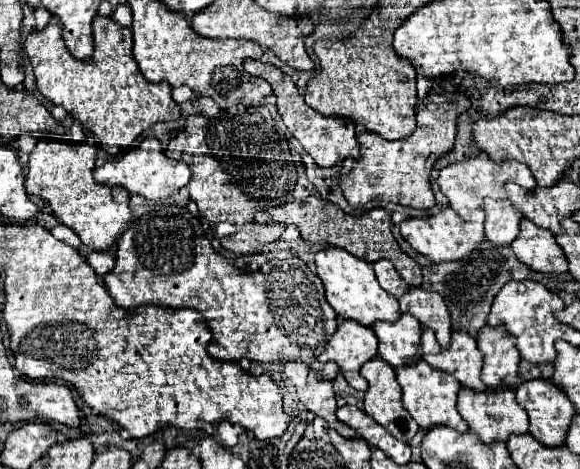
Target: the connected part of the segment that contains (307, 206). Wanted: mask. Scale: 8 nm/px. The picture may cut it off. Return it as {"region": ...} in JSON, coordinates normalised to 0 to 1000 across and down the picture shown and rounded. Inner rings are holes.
{"region":[[[528,420],[521,429],[500,429],[493,437],[479,437],[469,446],[459,448],[467,465],[462,475],[507,475],[514,484],[514,493],[521,497],[521,510],[528,522],[541,522],[541,518],[566,518],[566,522],[579,522],[586,531],[603,535],[607,544],[614,544],[624,557],[634,561],[648,561],[655,552],[672,552],[683,569],[683,578],[690,582],[690,591],[710,608],[710,612],[724,612],[728,603],[728,578],[724,565],[707,552],[683,518],[676,493],[672,493],[672,454],[648,441],[641,454],[631,454],[638,463],[607,463],[597,458],[583,437],[559,429],[552,420]]]}

